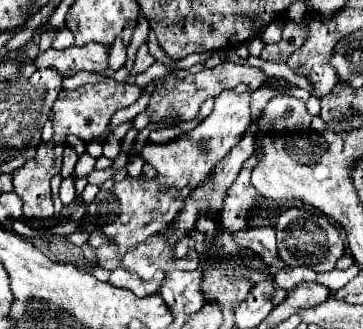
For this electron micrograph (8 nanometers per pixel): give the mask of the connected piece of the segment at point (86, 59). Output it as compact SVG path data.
M86 43L82 47L72 45L62 51L56 51L50 47L48 51L40 53L34 63L38 67L54 69L62 77L70 77L82 69L96 71L100 67L100 71L102 71L102 69L106 69L106 59L108 59L108 49L104 49L104 45Z

